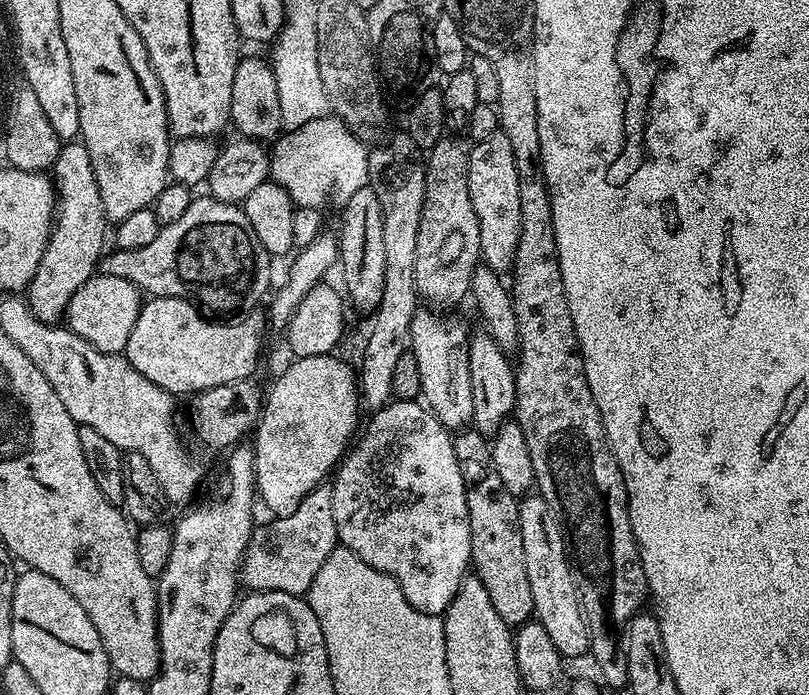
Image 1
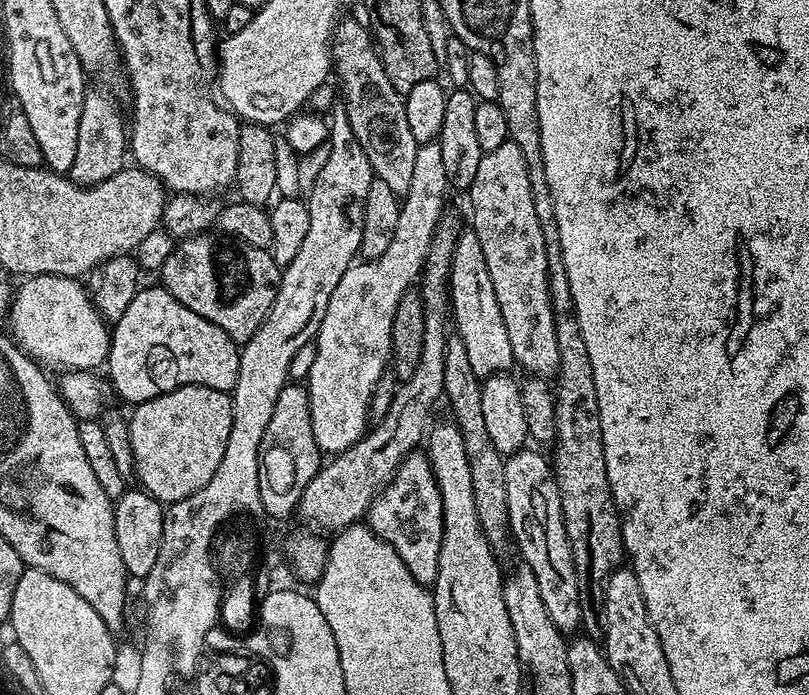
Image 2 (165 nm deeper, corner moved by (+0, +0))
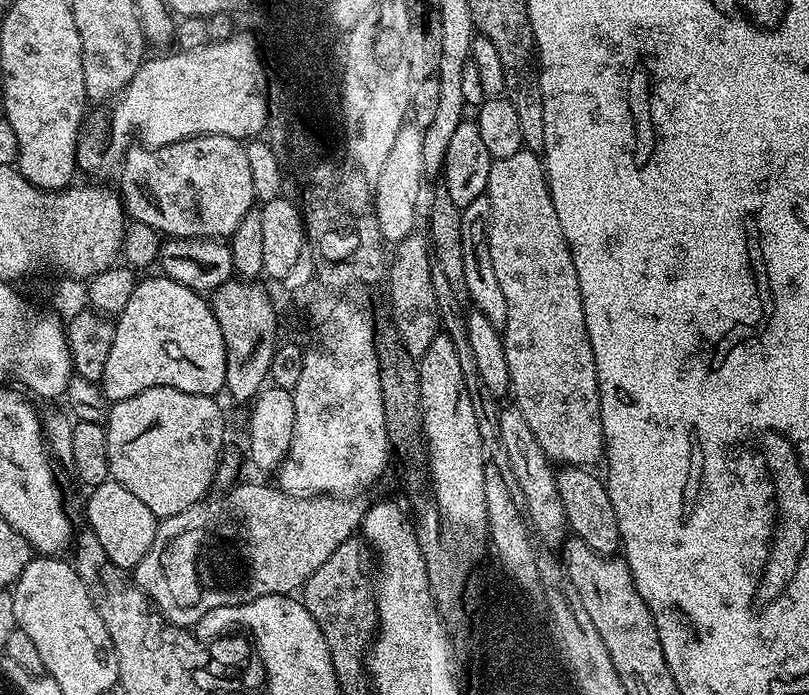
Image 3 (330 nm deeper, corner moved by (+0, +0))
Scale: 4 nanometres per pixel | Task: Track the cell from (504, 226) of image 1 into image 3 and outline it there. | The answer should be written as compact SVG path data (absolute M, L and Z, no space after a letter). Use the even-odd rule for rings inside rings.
M521 150L518 154L510 154L510 158L493 160L490 166L490 180L486 193L490 202L490 222L488 223L488 241L490 242L490 262L494 262L494 274L502 285L502 295L506 298L506 326L502 330L506 366L510 366L510 396L513 396L514 407L520 411L522 418L530 426L534 438L538 438L538 446L547 454L549 461L560 466L578 464L596 466L604 456L604 431L600 421L600 387L594 362L594 350L590 346L590 334L586 330L586 314L582 306L582 294L578 286L578 270L574 270L574 258L570 254L570 246L566 242L566 234L562 234L562 222L558 222L558 210L554 210L552 195L548 189L548 173L544 171L543 159L535 152Z

